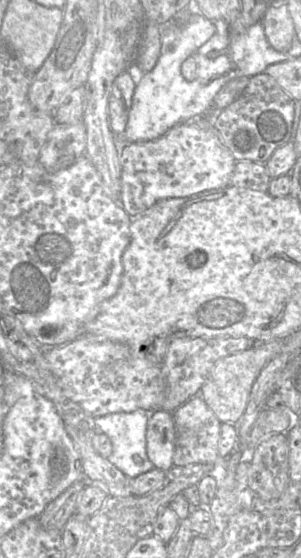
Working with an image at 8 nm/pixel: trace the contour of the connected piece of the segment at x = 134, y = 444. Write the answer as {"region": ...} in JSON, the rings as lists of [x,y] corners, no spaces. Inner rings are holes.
{"region":[[[149,411],[112,413],[95,418],[97,430],[106,434],[113,446],[108,457],[130,479],[154,468],[146,451]]]}

